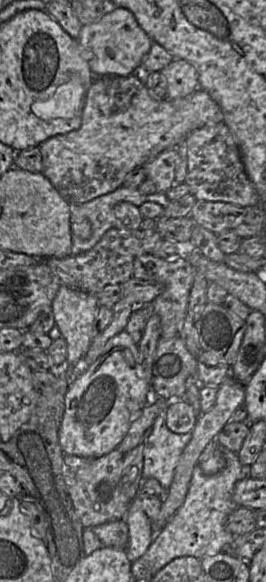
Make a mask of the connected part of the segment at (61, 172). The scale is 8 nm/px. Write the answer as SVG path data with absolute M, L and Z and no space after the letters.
M133 74L95 76L85 97L78 129L48 138L38 145L42 154L42 174L70 204L88 202L120 187L126 175L168 148L176 148L193 130L223 121L218 104L202 88L190 95L169 100L158 99Z

